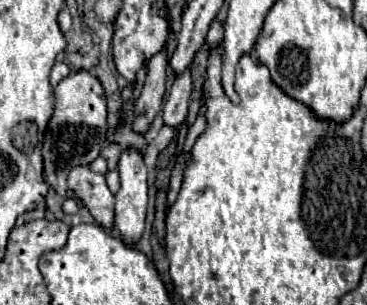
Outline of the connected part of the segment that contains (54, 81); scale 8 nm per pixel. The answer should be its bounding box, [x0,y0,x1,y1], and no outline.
[50,61,70,87]

